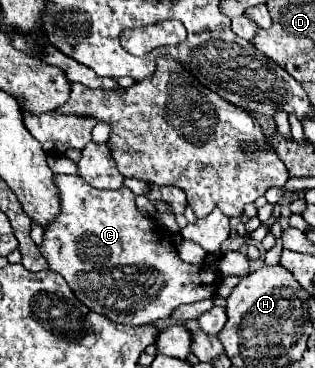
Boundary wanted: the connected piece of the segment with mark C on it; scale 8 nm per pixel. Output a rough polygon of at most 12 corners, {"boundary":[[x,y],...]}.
{"boundary":[[55,175],[39,251],[123,325],[211,299],[249,259],[185,263],[135,193]]}

